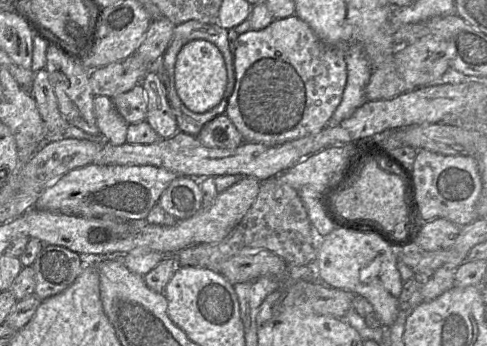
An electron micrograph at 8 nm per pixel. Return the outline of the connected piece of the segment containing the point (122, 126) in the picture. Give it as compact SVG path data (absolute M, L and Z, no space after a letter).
M95 96L93 108L97 126L104 140L113 145L126 143L129 124L117 112L112 99L107 96Z

